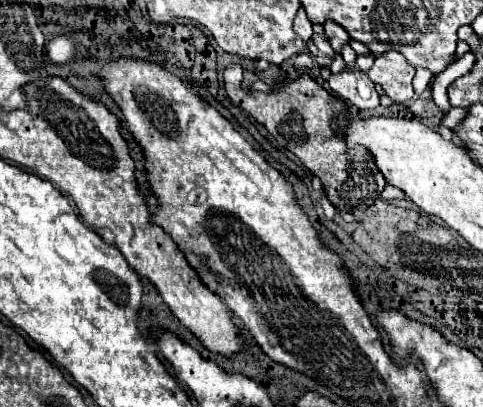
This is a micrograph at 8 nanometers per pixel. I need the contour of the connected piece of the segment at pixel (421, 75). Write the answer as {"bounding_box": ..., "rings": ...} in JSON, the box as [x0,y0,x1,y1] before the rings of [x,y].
{"bounding_box":[414,68,432,96],"rings":[[[418,68],[418,70],[416,70],[416,76],[414,76],[414,90],[416,90],[418,96],[426,92],[428,82],[430,82],[430,76],[432,76],[432,74],[430,74],[428,70],[424,70],[424,68]]]}

